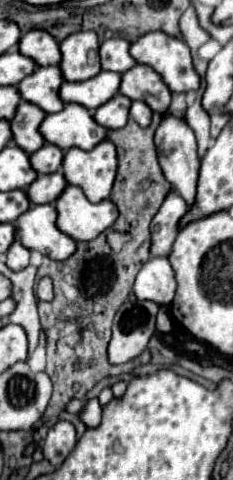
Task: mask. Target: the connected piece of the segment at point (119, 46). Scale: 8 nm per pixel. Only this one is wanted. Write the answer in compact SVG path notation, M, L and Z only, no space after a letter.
M109 38L101 42L99 56L101 56L101 70L111 70L119 74L127 72L137 64L129 54L129 42L123 38Z

